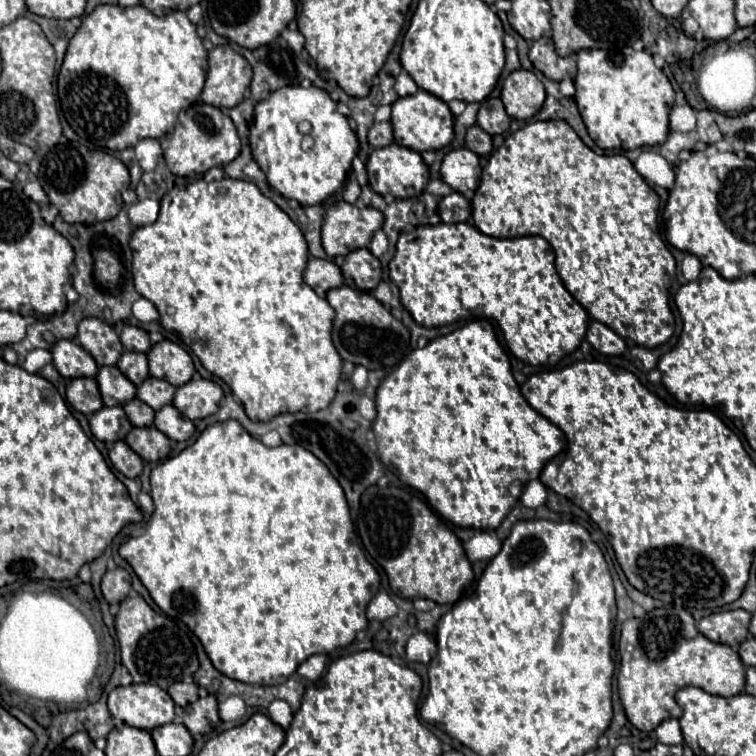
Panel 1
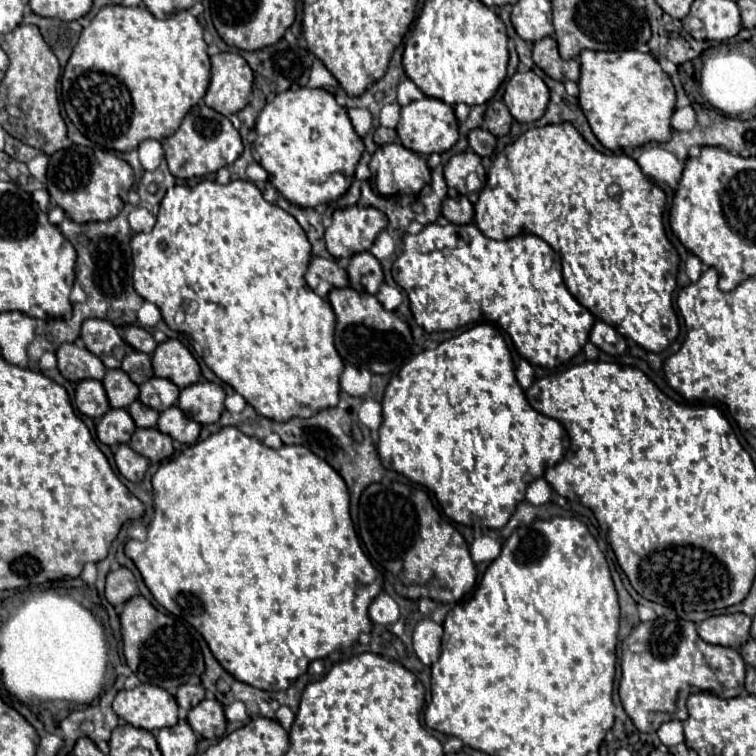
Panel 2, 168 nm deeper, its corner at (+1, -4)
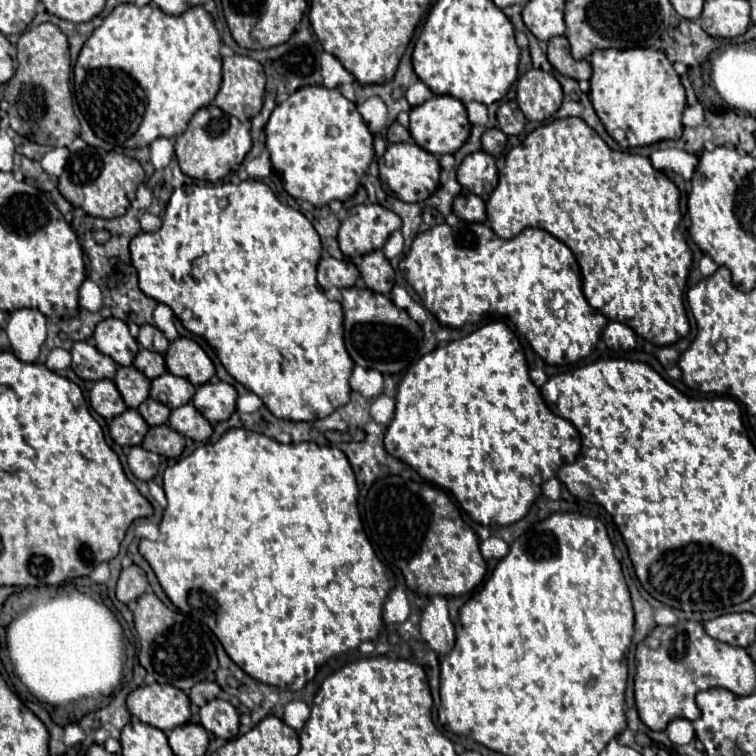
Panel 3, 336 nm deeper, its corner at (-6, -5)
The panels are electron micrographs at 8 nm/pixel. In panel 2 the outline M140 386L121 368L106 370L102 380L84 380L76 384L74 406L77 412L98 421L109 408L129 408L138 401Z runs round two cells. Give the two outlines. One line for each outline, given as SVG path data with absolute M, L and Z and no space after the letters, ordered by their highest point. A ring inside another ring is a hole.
M121 368L106 370L102 379L102 385L107 394L110 408L129 408L132 403L138 401L140 386L129 379L129 375Z
M84 380L76 384L74 406L77 412L98 421L109 412L110 404L102 380Z

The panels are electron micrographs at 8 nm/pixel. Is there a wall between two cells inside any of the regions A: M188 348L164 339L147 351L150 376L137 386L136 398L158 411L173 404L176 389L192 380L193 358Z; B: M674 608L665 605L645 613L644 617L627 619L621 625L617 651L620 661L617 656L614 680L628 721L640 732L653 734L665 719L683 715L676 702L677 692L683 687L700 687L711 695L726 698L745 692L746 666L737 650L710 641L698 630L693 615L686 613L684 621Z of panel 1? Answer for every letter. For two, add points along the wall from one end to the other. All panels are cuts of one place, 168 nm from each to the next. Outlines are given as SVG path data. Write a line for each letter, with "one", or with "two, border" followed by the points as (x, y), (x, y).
A: two, border (150, 376), (163, 378), (177, 387)
B: one

